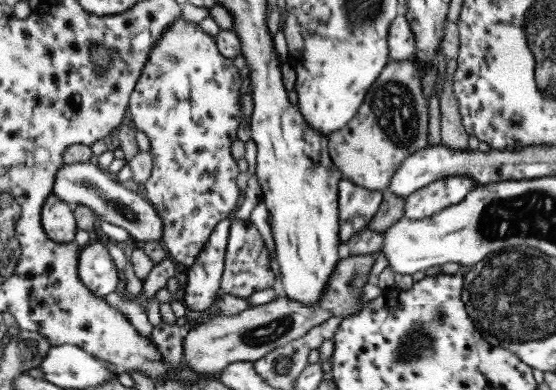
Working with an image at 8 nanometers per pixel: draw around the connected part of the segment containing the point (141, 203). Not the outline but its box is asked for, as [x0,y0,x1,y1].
[52,163,164,242]

